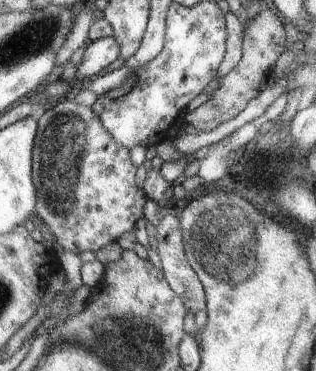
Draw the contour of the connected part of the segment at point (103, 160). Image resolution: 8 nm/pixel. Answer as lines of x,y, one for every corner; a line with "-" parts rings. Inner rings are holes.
71,97
66,98
65,102
59,102
57,105
50,107
46,111
39,113
38,115
38,132
33,144
33,156
32,156
32,180
34,180
34,188
36,188
36,215
41,223
49,229
50,233
54,237
54,242
50,246
50,250
56,255
60,250
66,250
66,252
72,252
72,254
80,254
81,252
100,250
100,248
107,244
117,241
124,232
130,232
134,229
136,220
144,217
144,205
148,201
145,192
138,188
136,183
136,166
132,160
130,160
129,150
116,144
112,140
108,130
102,126
102,122
96,116
94,110
91,107
84,107

